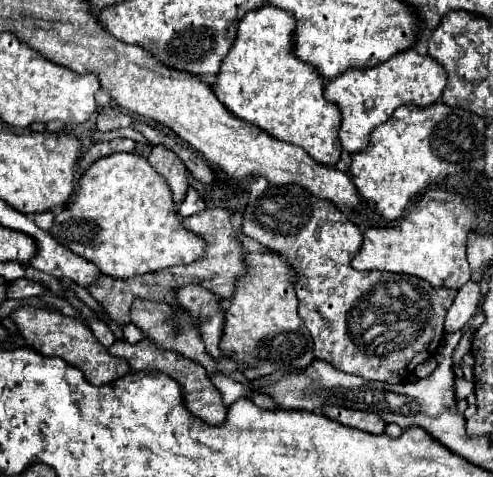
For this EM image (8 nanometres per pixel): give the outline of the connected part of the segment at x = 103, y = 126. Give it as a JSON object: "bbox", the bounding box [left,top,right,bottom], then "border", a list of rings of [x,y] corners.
{"bbox":[97,108,131,132],"border":[[[105,108],[99,116],[97,116],[97,128],[101,132],[109,132],[109,130],[115,130],[115,128],[127,128],[131,126],[131,118],[119,110],[113,110],[113,108]]]}

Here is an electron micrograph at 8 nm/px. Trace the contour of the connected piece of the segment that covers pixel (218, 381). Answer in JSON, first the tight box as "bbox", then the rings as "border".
{"bbox":[209,372,253,406],"border":[[[213,372],[213,374],[209,374],[209,380],[213,380],[215,388],[221,392],[225,406],[231,406],[237,398],[249,398],[249,396],[253,394],[249,386],[231,380],[231,378],[229,378],[227,374],[223,374],[223,372]]]}

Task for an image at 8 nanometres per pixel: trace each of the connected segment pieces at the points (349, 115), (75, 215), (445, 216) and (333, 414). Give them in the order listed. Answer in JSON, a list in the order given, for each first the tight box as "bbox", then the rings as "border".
[{"bbox":[325,48,445,154],"border":[[[407,48],[373,68],[351,68],[341,76],[329,80],[325,86],[325,98],[341,110],[339,142],[343,150],[351,154],[361,152],[369,144],[369,134],[373,128],[389,120],[397,106],[413,104],[425,108],[439,102],[445,84],[445,68],[431,56],[419,54],[415,48]]]},{"bbox":[51,154,203,278],"border":[[[111,154],[107,158],[99,158],[95,164],[91,164],[83,176],[77,180],[77,190],[73,200],[55,216],[55,222],[51,226],[51,236],[59,240],[67,250],[73,254],[93,262],[99,272],[111,278],[131,278],[135,274],[147,274],[157,272],[171,266],[191,264],[203,254],[203,242],[199,236],[191,236],[181,224],[179,216],[173,208],[171,190],[167,182],[147,164],[147,158],[141,154]]]},{"bbox":[351,190,477,288],"border":[[[427,190],[409,208],[403,222],[395,228],[371,228],[363,232],[363,244],[351,266],[359,272],[385,270],[411,274],[427,280],[431,286],[461,288],[469,282],[469,262],[465,254],[467,236],[477,228],[475,202],[447,190]]]},{"bbox":[323,408,385,434],"border":[[[325,408],[323,414],[343,426],[351,426],[363,432],[371,432],[371,434],[385,432],[385,422],[373,412],[359,412],[359,410],[347,410],[347,408]]]}]

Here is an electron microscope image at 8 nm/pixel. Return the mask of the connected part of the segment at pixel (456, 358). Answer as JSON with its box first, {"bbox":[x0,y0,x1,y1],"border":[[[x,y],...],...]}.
{"bbox":[453,330,474,363],"border":[[[470,330],[466,331],[463,334],[459,344],[457,345],[457,347],[454,350],[453,363],[461,363],[463,356],[467,352],[470,352],[470,350],[471,350],[470,347],[472,345],[473,335],[474,334]]]}

